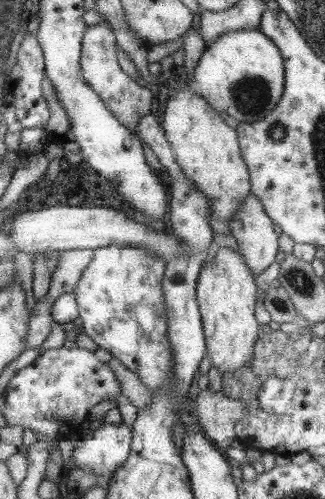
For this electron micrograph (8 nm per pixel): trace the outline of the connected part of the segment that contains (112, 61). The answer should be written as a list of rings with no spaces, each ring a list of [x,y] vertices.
[[[100,23],[87,27],[87,33],[83,37],[81,69],[84,82],[103,99],[107,109],[128,130],[137,132],[139,118],[150,113],[152,108],[152,94],[150,89],[138,86],[135,79],[130,78],[130,75],[119,65],[118,44],[108,24]]]

